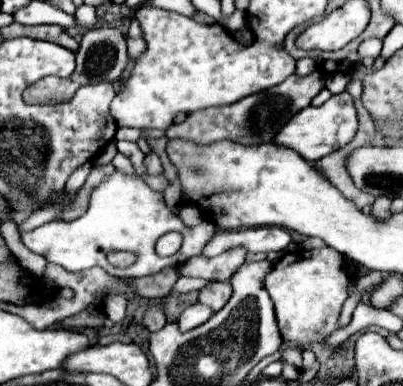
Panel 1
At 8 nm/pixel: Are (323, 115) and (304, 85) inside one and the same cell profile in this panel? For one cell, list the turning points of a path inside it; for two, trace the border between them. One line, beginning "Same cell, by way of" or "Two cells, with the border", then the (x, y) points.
Two cells, with the border (271, 143), (274, 136), (280, 131), (280, 128), (283, 128), (288, 123), (288, 120), (296, 115), (296, 112), (301, 112), (304, 108), (311, 105)

